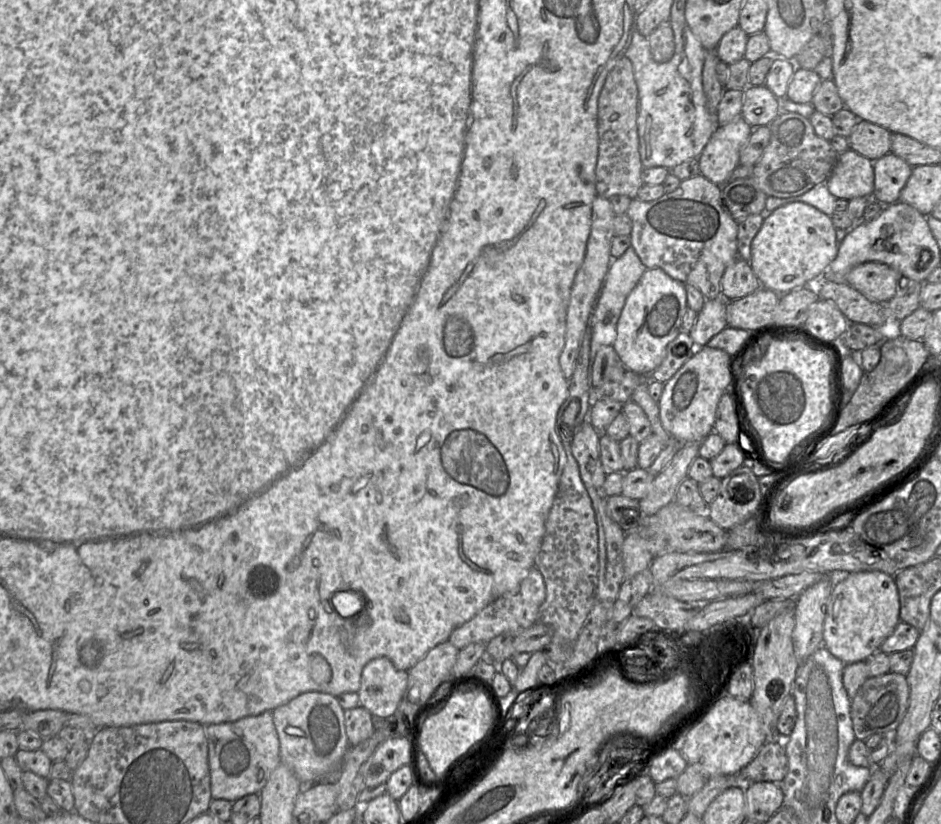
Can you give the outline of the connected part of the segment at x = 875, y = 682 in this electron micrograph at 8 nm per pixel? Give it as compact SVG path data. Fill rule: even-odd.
M888 672L869 677L851 703L851 719L856 739L865 741L874 734L896 730L908 709L909 685L905 675Z

